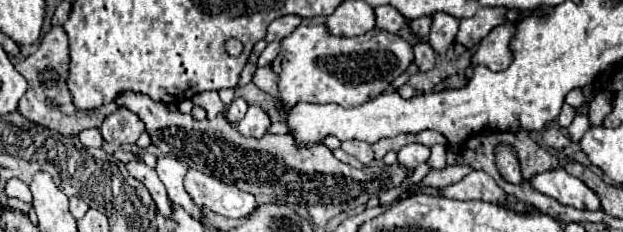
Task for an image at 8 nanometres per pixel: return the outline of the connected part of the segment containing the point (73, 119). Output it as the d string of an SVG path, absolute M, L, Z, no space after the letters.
M52 27L50 33L46 33L46 37L42 39L40 49L22 59L16 65L16 71L20 75L26 77L28 81L28 91L24 93L24 97L20 99L18 111L32 123L42 125L46 129L54 129L62 135L78 135L82 129L92 129L92 127L100 127L102 121L106 119L106 111L104 109L92 109L92 111L78 111L74 107L74 101L70 99L70 89L66 85L68 79L68 35L64 31L64 27Z

